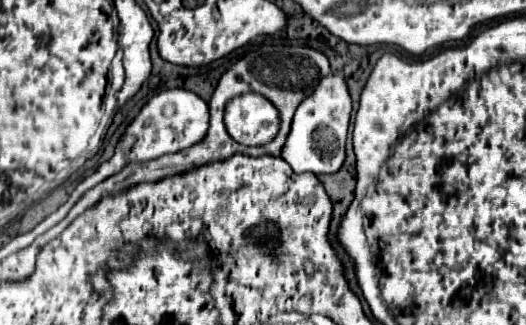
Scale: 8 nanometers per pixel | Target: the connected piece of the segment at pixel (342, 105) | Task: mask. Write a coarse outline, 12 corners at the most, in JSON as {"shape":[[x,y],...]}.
{"shape":[[342,74],[298,106],[282,158],[296,174],[346,160],[352,98]]}

